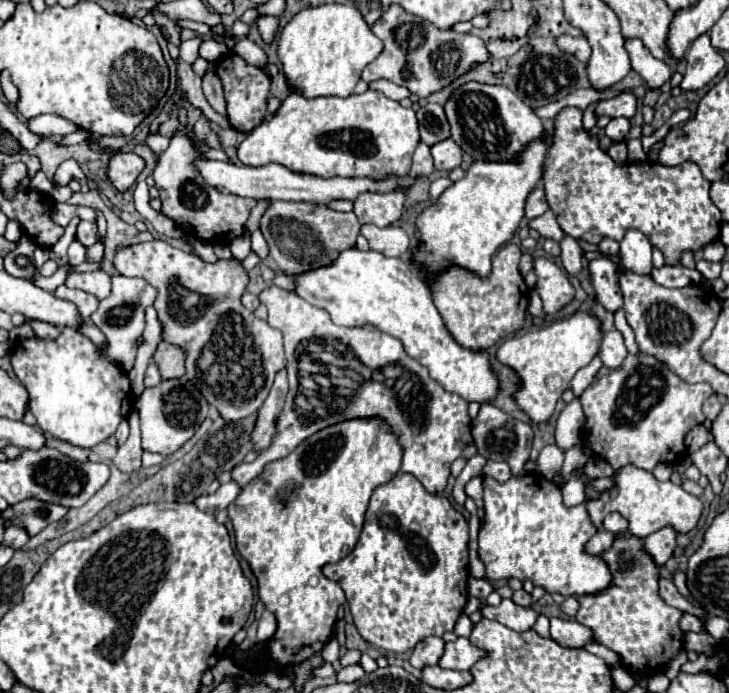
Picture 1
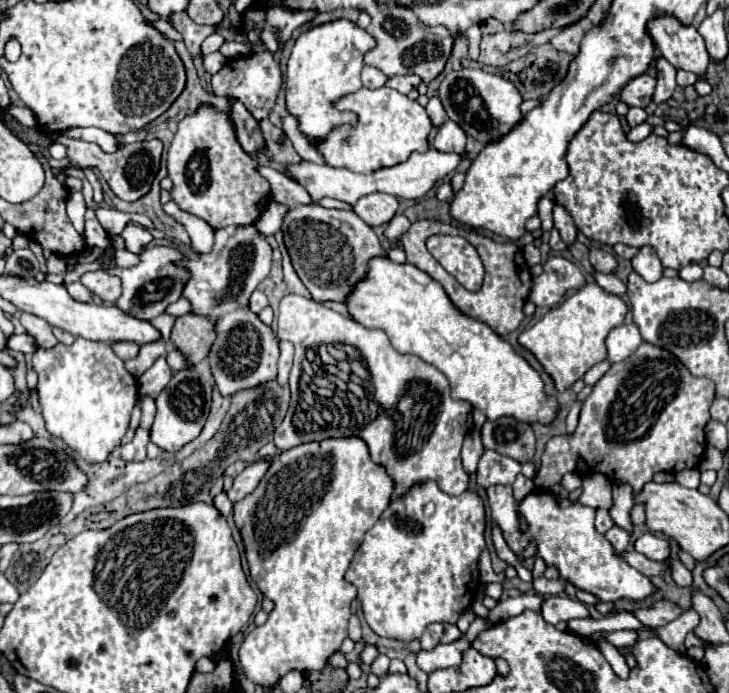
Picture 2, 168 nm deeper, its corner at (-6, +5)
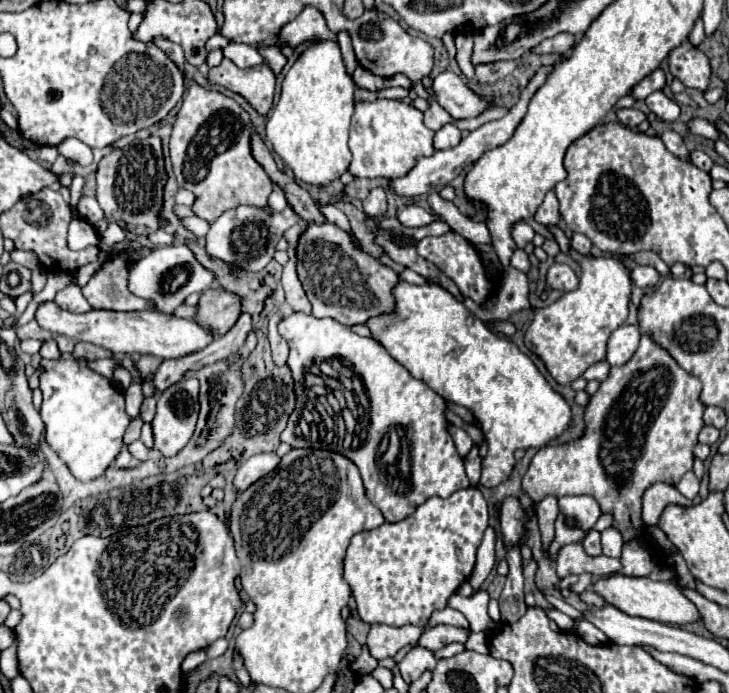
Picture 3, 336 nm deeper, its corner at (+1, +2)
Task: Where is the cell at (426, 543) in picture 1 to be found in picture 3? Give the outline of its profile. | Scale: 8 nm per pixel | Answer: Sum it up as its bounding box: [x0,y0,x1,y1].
[344,488,488,628]

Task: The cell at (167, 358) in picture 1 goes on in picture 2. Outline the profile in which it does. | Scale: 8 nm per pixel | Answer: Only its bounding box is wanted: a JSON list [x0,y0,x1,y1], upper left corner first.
[171,313,215,367]

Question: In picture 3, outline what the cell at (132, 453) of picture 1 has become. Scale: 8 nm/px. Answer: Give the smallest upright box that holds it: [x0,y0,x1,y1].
[114,448,140,468]

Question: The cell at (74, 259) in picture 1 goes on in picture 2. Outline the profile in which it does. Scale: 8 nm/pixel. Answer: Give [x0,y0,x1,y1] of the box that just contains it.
[67,193,85,237]

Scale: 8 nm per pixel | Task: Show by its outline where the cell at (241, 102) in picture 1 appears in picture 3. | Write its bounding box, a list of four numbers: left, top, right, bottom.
[208,58,276,116]

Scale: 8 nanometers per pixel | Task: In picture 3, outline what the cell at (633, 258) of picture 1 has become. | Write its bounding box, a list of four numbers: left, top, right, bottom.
[632,266,660,290]

